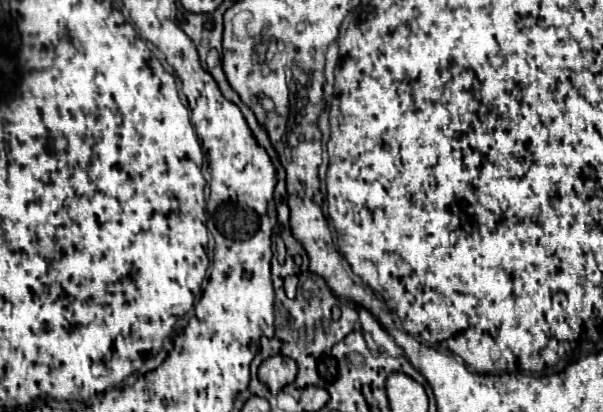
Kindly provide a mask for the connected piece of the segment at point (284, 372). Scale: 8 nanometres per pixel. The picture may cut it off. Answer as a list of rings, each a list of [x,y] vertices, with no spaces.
[[[280,354],[264,360],[258,368],[260,382],[264,382],[272,394],[278,394],[284,386],[292,384],[296,374],[298,374],[296,362],[292,358],[280,356]]]

